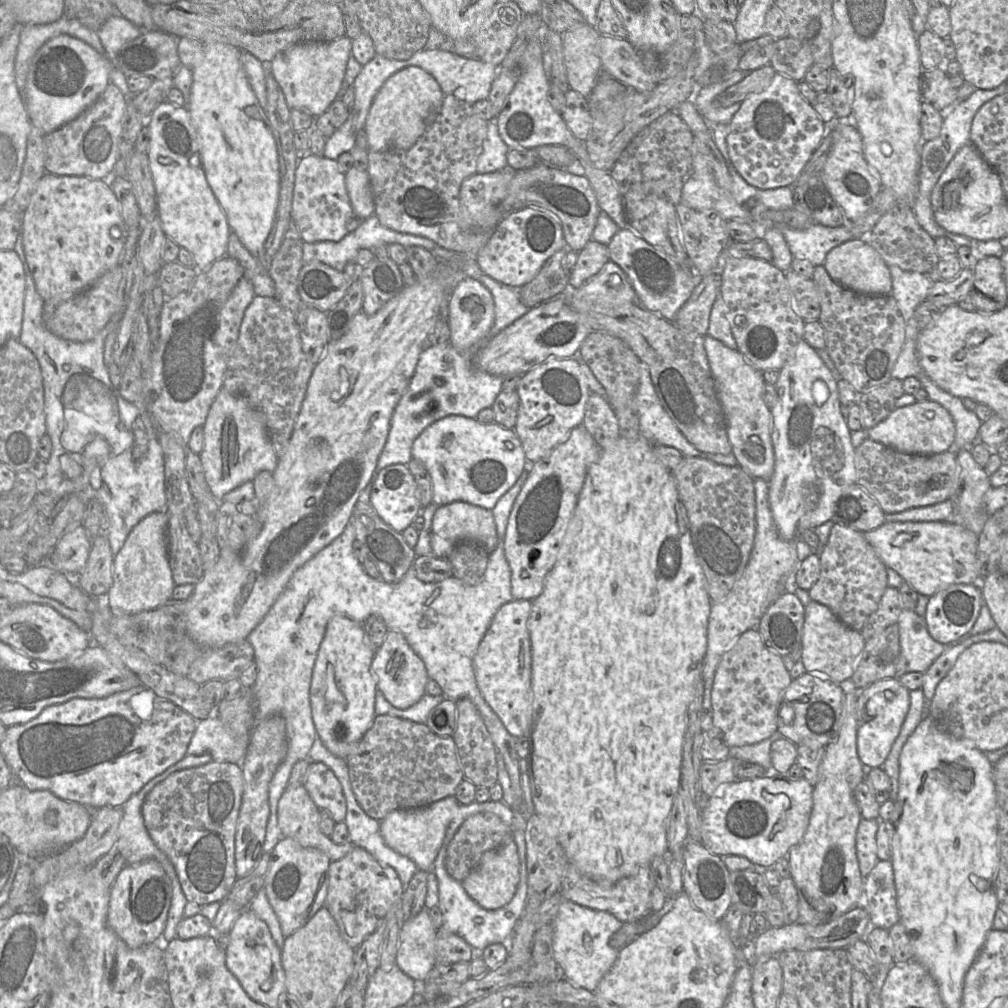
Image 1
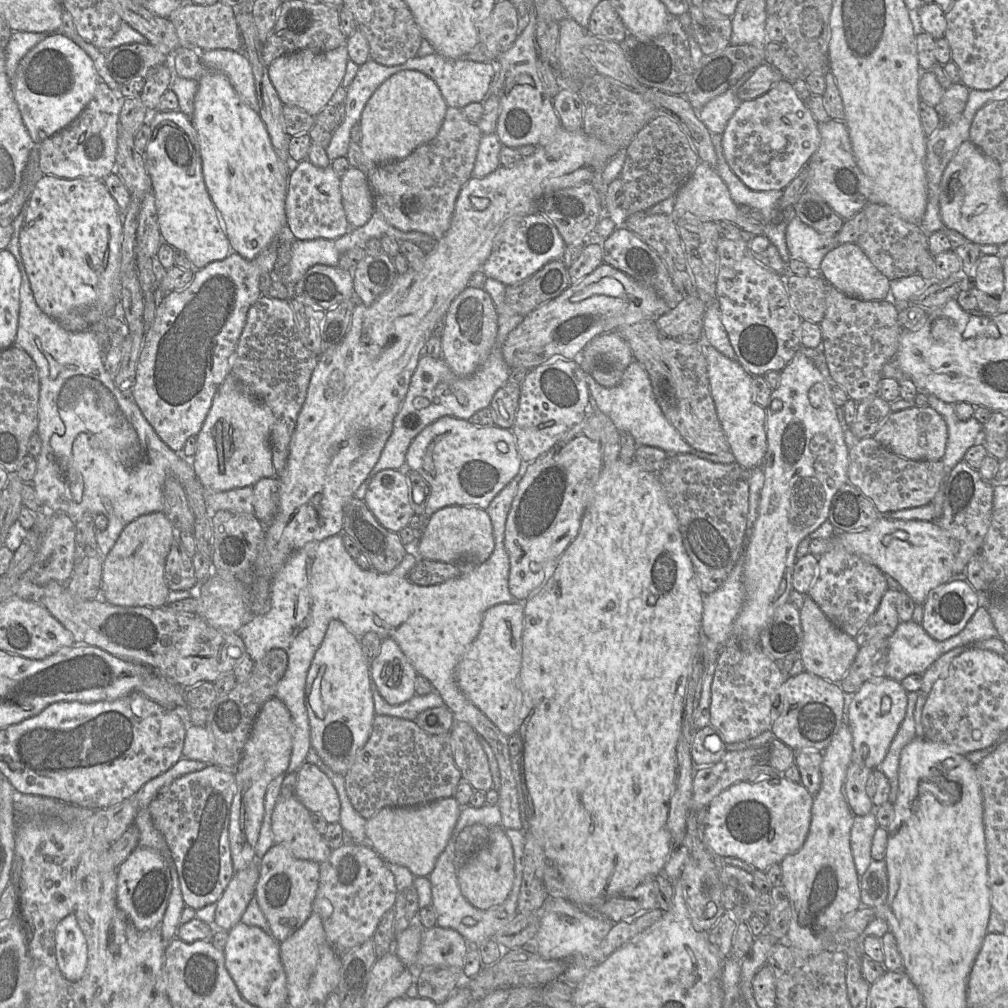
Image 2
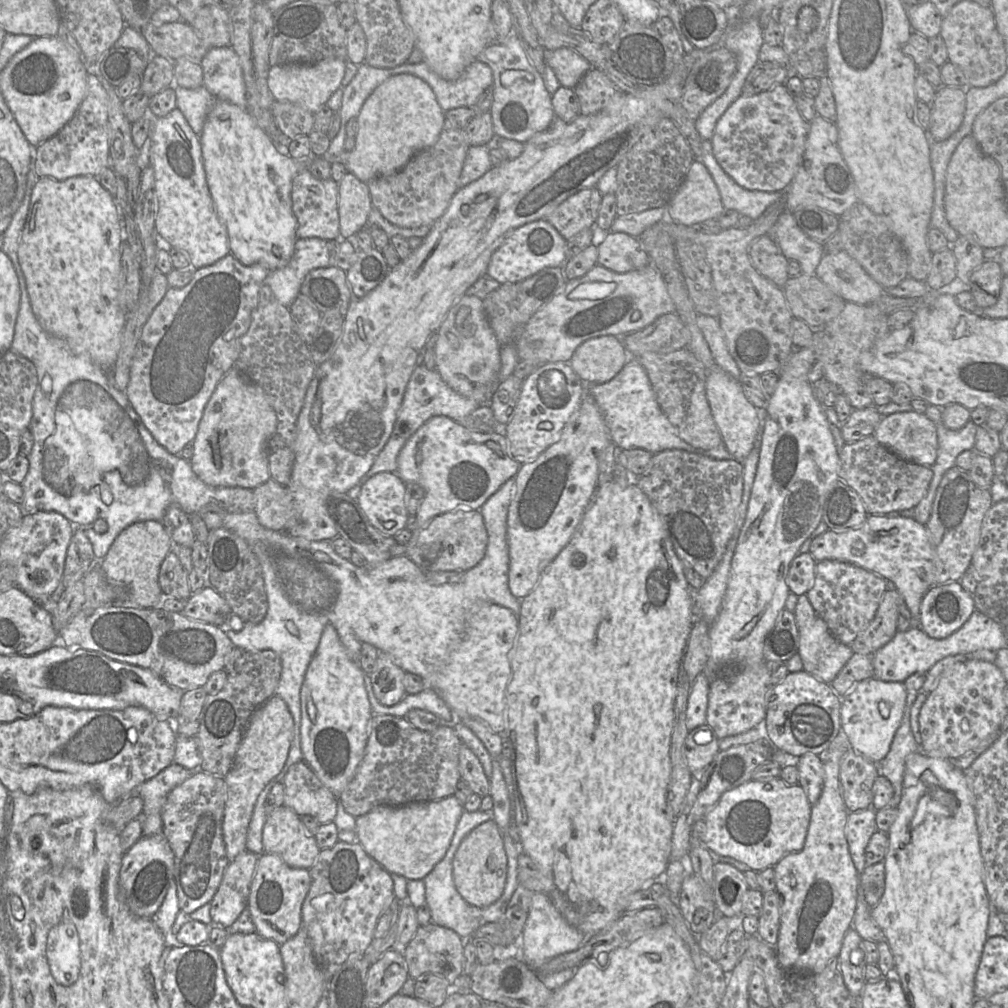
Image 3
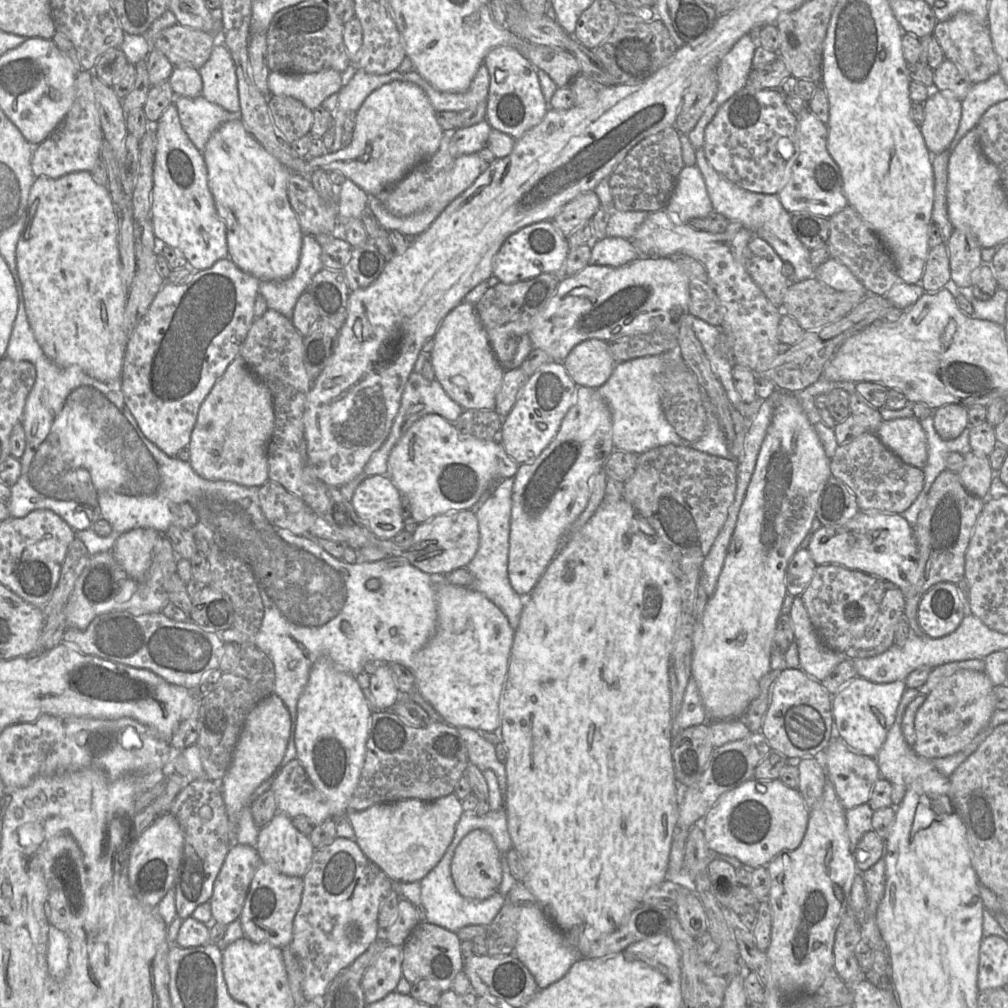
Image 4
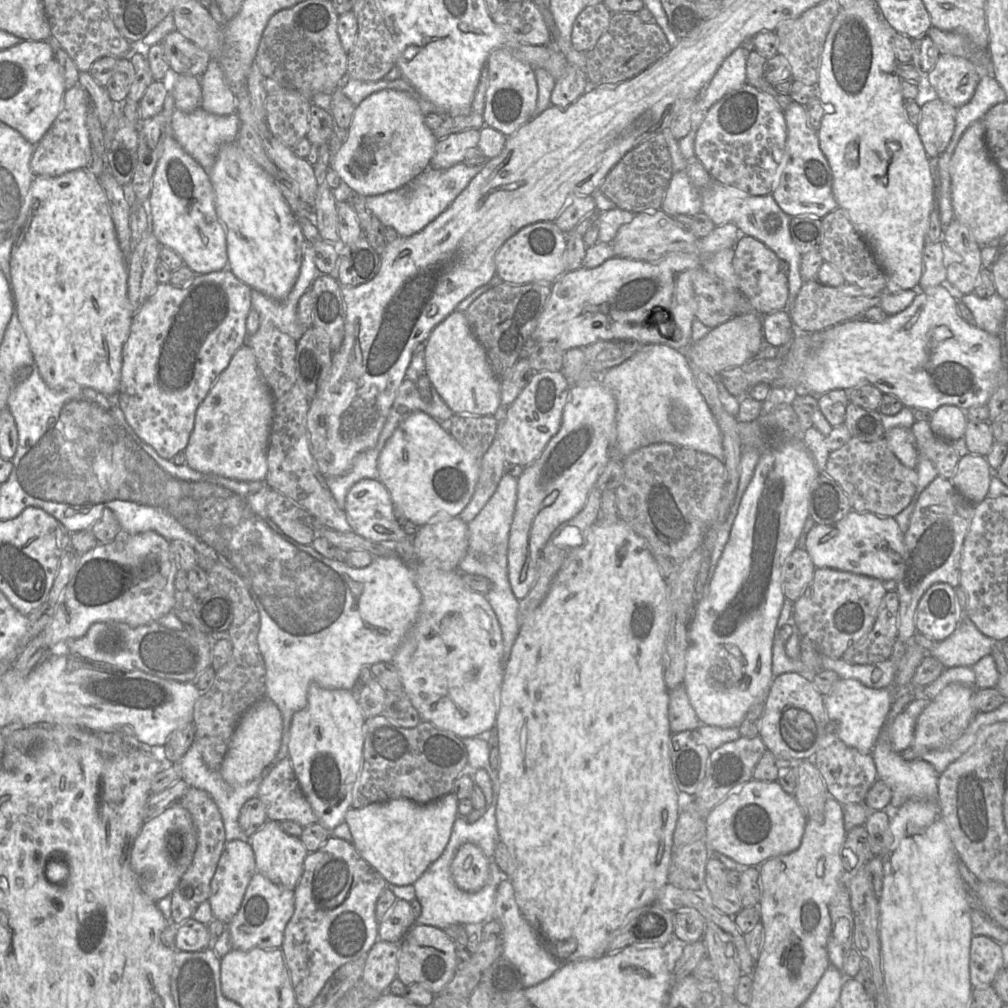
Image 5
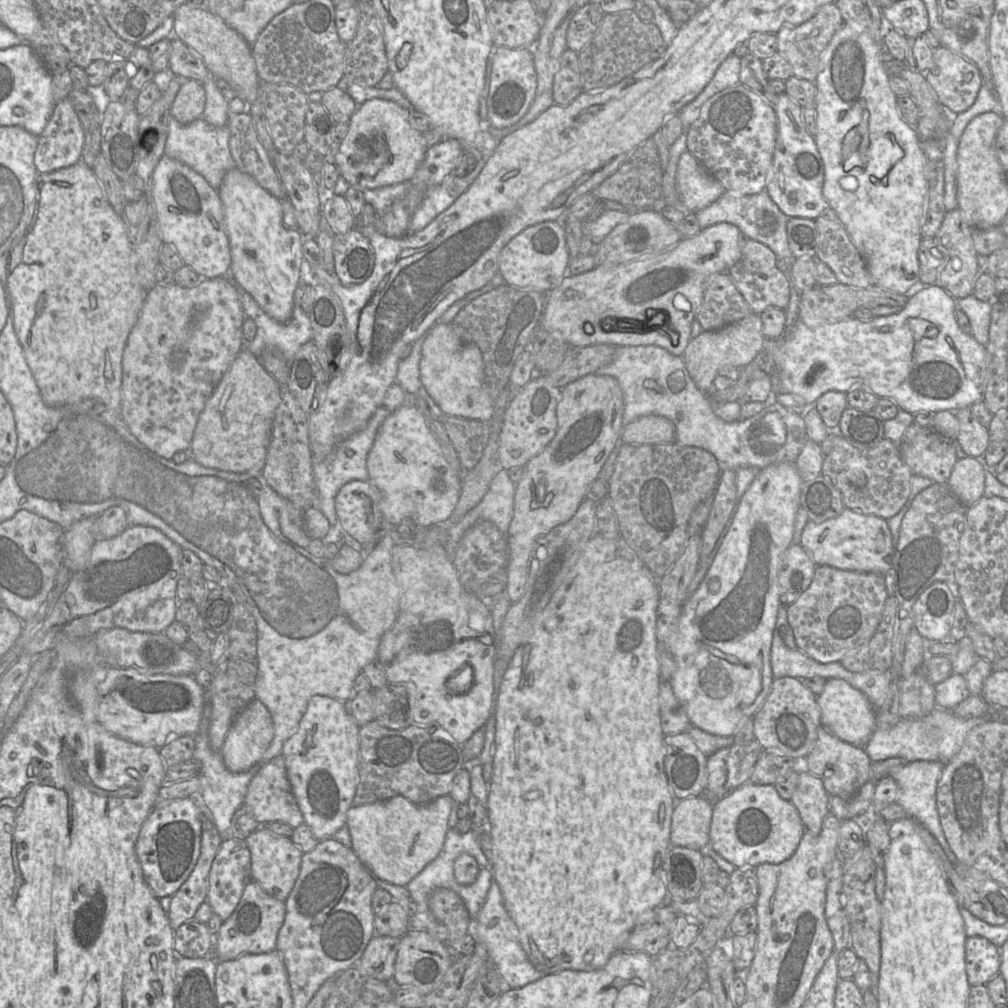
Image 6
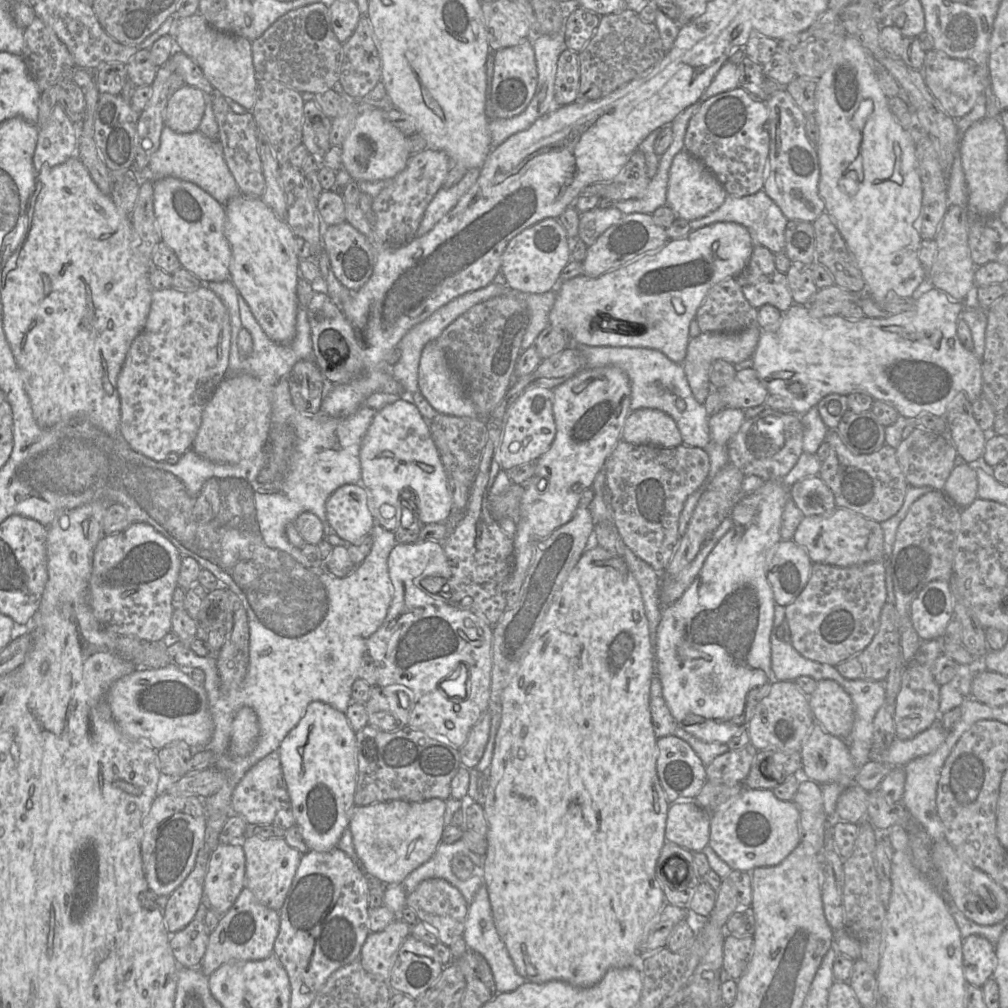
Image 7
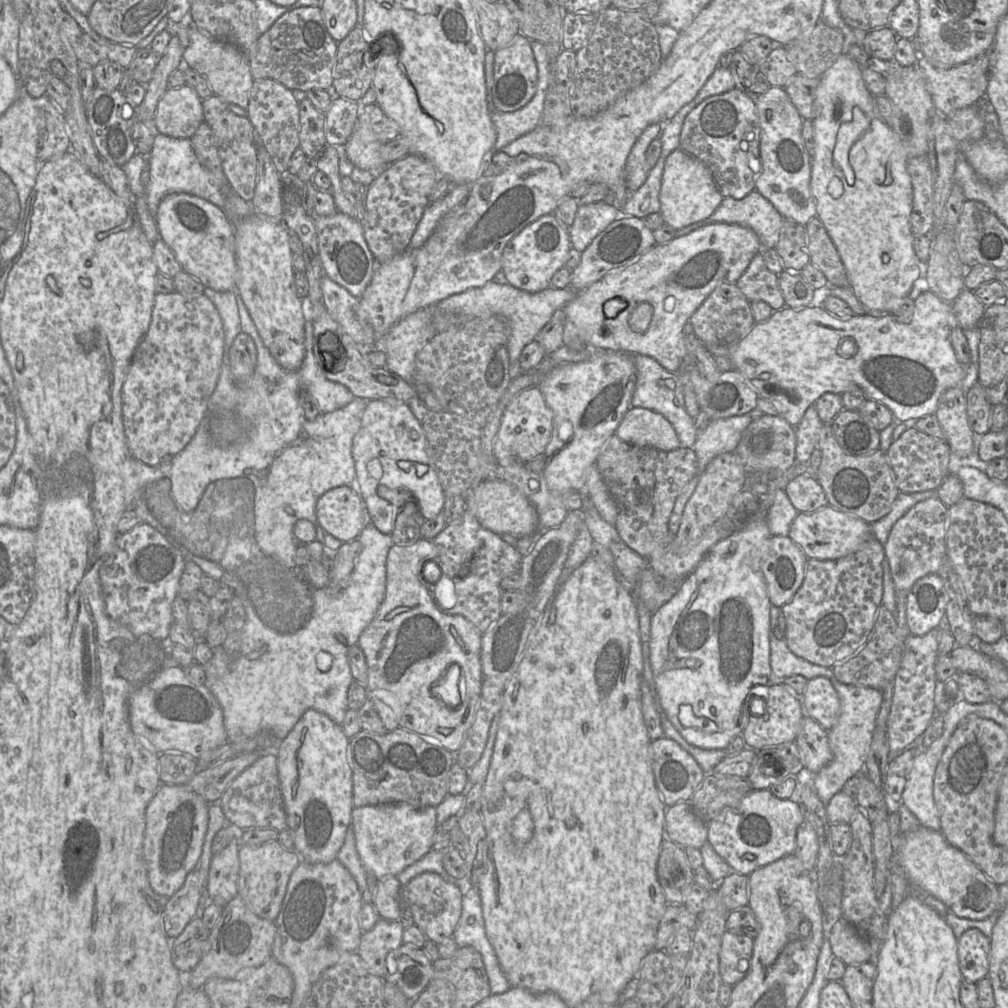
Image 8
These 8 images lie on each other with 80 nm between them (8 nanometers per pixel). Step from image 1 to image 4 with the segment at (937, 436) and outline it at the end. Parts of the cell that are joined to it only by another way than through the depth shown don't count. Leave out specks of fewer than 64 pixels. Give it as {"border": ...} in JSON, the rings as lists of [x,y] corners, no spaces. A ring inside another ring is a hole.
{"border":[[[919,419],[882,421],[875,434],[903,462],[921,469],[926,465],[927,437]]]}

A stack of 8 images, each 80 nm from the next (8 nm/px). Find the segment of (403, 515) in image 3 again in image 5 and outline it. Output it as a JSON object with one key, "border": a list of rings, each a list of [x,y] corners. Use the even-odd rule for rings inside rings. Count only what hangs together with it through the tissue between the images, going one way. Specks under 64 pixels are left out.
{"border":[[[363,479],[355,483],[347,493],[344,510],[352,527],[352,532],[372,541],[401,541],[409,539],[411,542],[414,535],[406,534],[398,519],[395,517],[395,509],[391,496],[379,479]]]}

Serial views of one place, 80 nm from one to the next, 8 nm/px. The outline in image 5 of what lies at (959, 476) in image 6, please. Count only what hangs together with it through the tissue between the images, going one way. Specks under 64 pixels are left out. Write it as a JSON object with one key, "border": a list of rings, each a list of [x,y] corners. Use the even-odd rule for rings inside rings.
{"border":[[[968,453],[960,457],[951,481],[965,499],[977,504],[988,495],[991,480],[989,467],[984,456]]]}

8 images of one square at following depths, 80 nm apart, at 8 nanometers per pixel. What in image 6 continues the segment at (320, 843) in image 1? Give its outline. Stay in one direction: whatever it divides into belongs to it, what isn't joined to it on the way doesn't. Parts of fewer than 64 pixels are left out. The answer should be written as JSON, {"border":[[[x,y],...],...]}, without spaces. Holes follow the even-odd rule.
{"border":[[[260,826],[245,841],[251,854],[252,880],[267,894],[285,902],[299,876],[303,852],[291,838],[273,834],[265,826]]]}

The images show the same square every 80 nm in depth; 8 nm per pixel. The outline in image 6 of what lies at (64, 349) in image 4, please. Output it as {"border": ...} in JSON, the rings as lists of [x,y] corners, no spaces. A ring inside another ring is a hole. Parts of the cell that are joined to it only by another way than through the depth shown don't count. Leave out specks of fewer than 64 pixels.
{"border":[[[79,160],[69,167],[38,174],[31,221],[9,253],[6,296],[12,305],[13,322],[17,336],[25,351],[27,362],[32,370],[41,397],[47,405],[67,405],[76,401],[95,398],[102,400],[113,409],[119,409],[120,412],[123,352],[148,291],[143,289],[134,277],[129,227],[122,216],[116,213],[110,205],[92,168],[88,167],[83,160]]]}

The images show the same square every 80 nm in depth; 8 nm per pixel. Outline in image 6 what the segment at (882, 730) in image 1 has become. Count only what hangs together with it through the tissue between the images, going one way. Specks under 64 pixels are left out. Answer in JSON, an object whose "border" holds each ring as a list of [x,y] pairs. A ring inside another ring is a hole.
{"border":[[[827,679],[823,691],[817,695],[817,703],[821,725],[842,741],[864,747],[876,729],[876,709],[860,690],[843,679]]]}

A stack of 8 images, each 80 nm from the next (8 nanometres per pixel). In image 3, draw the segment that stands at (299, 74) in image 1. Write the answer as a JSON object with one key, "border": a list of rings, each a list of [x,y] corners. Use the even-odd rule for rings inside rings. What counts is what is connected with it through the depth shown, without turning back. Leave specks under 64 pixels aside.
{"border":[[[327,58],[315,64],[291,63],[271,66],[268,71],[268,88],[276,101],[297,104],[315,114],[331,95],[341,87],[348,59]]]}

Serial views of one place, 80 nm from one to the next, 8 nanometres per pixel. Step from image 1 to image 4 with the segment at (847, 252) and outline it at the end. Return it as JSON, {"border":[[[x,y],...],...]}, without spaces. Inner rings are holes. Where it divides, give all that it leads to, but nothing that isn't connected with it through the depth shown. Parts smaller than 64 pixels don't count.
{"border":[[[828,258],[815,269],[814,277],[826,286],[841,292],[866,294],[867,290],[847,266],[834,258]]]}

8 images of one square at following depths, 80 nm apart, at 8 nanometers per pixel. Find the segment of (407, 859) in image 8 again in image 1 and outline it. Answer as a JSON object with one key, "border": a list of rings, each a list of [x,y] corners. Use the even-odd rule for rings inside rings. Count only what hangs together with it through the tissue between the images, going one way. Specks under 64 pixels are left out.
{"border":[[[449,796],[428,806],[394,810],[380,820],[380,833],[390,848],[413,860],[418,869],[431,872],[458,806],[456,797]]]}

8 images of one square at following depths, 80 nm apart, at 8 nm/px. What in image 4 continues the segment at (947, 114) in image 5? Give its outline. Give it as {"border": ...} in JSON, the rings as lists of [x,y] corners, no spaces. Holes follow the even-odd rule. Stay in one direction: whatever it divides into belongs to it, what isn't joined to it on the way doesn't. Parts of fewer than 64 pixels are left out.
{"border":[[[938,91],[921,104],[924,108],[924,121],[920,126],[920,130],[926,147],[930,151],[930,161],[932,163],[934,155],[940,154],[949,148],[958,130],[962,113],[962,101],[951,92]]]}

